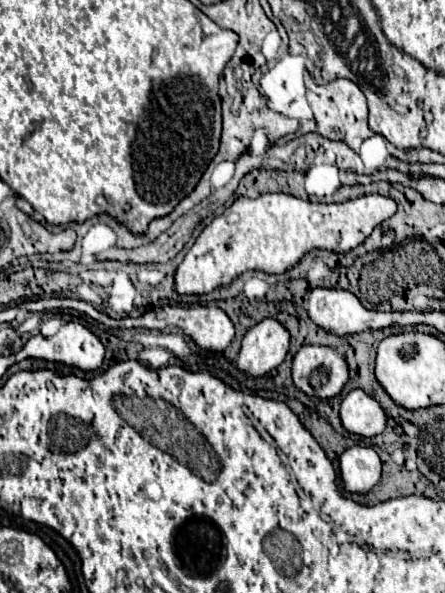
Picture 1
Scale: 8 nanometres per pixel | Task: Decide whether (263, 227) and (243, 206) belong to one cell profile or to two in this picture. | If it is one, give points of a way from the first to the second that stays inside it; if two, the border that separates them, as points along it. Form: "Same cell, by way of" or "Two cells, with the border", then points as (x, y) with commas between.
Same cell, by way of (249, 219)

